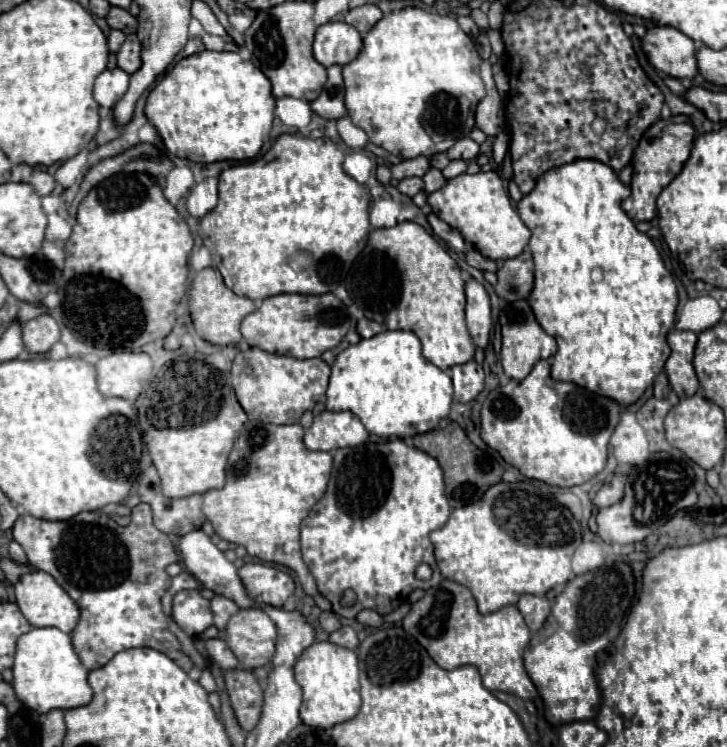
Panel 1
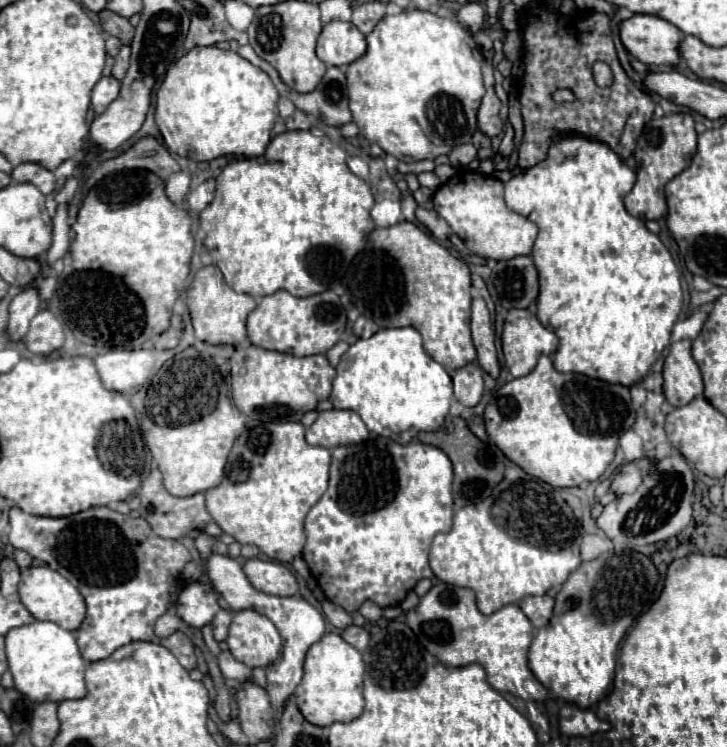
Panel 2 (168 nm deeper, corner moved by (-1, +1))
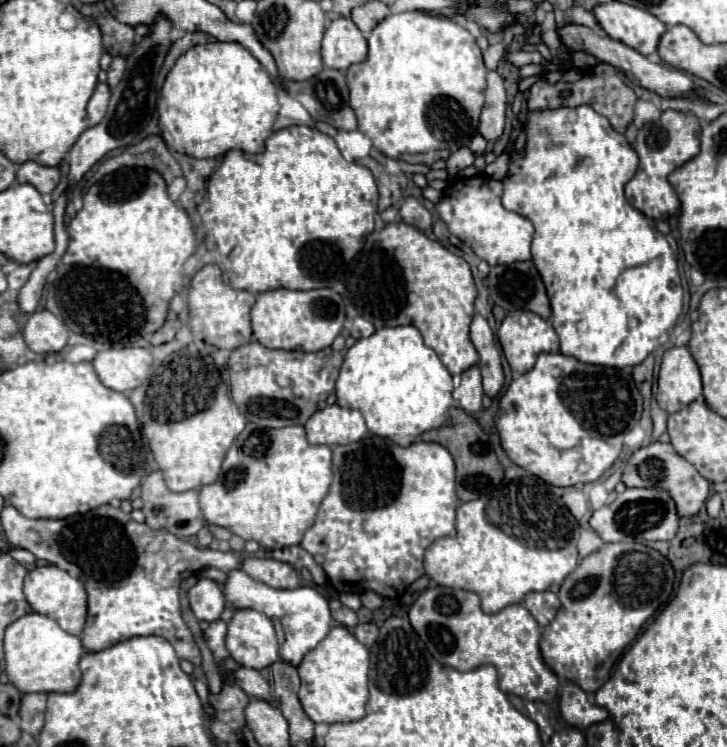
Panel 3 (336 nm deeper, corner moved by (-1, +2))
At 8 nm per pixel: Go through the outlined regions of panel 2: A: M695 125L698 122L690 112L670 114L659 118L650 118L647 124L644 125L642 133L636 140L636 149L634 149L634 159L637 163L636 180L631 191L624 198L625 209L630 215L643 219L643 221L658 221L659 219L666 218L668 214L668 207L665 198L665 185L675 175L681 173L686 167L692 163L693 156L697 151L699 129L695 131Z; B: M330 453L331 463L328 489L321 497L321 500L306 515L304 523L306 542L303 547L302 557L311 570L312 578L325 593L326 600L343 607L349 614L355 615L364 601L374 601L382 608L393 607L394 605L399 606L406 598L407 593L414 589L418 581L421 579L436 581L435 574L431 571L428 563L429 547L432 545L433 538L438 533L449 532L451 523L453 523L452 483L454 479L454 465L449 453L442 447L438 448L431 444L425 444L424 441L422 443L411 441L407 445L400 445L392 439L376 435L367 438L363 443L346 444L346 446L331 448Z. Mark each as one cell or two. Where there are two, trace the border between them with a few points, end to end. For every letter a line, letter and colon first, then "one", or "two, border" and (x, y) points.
A: one
B: one

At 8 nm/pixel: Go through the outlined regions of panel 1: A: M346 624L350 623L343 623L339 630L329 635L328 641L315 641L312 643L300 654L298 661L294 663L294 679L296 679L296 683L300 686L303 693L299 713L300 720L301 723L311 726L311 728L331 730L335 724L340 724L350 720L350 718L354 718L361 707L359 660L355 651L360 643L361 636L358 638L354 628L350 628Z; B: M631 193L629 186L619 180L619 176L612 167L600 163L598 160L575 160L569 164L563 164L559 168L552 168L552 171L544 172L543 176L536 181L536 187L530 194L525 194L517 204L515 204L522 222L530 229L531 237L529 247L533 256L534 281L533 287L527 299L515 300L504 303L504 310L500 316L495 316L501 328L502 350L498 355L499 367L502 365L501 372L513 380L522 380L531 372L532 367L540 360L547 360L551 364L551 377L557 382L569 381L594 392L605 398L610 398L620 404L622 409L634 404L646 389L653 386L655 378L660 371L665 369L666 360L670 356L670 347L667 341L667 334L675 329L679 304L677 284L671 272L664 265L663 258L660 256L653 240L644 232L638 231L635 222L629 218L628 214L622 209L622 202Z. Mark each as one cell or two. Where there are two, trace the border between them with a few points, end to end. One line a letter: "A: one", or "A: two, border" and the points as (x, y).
A: two, border (328, 641), (341, 645), (354, 650)
B: two, border (527, 299), (537, 323), (555, 341), (556, 351), (549, 360)

